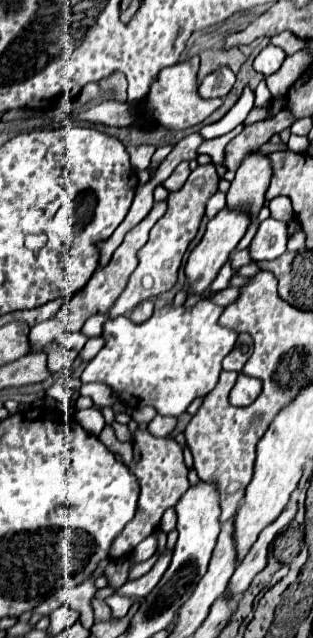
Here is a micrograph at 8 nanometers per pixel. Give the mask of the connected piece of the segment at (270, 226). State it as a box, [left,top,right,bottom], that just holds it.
[249,218,287,262]

